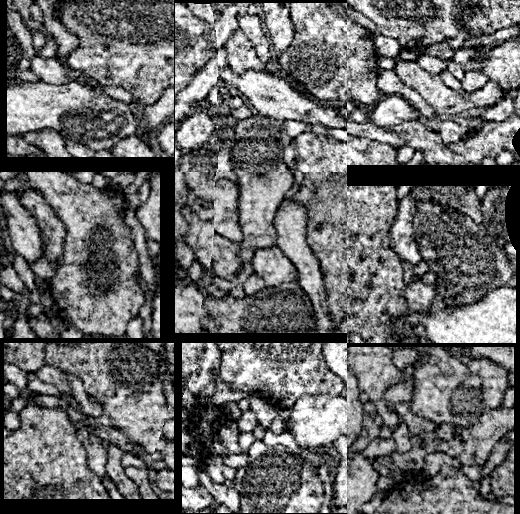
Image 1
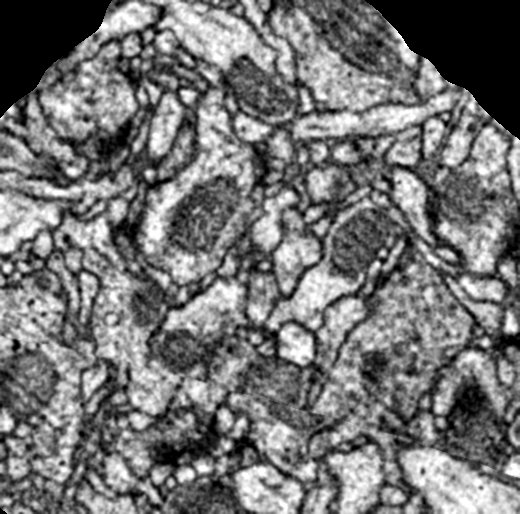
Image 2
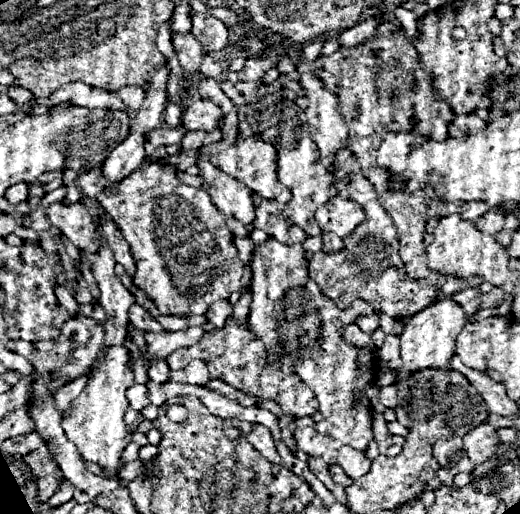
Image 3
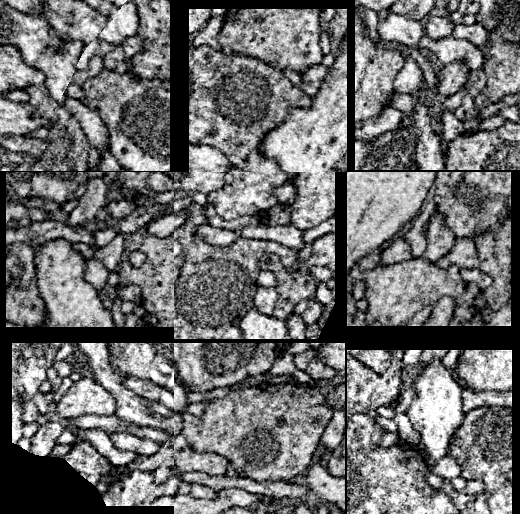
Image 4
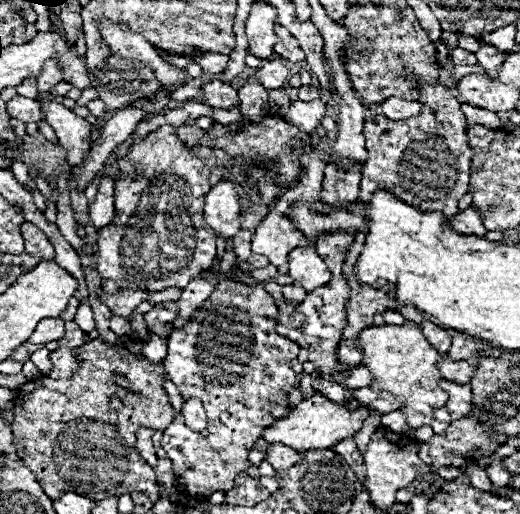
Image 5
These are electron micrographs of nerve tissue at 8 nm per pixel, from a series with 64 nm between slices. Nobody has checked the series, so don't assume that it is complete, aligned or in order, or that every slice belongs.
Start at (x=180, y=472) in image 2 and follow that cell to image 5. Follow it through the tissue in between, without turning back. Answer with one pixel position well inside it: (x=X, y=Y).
(x=282, y=458)

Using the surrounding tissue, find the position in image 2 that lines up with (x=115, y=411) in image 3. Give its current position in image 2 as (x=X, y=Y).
(x=19, y=228)

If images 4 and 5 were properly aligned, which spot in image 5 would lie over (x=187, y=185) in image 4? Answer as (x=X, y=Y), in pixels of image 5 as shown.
(x=182, y=397)

